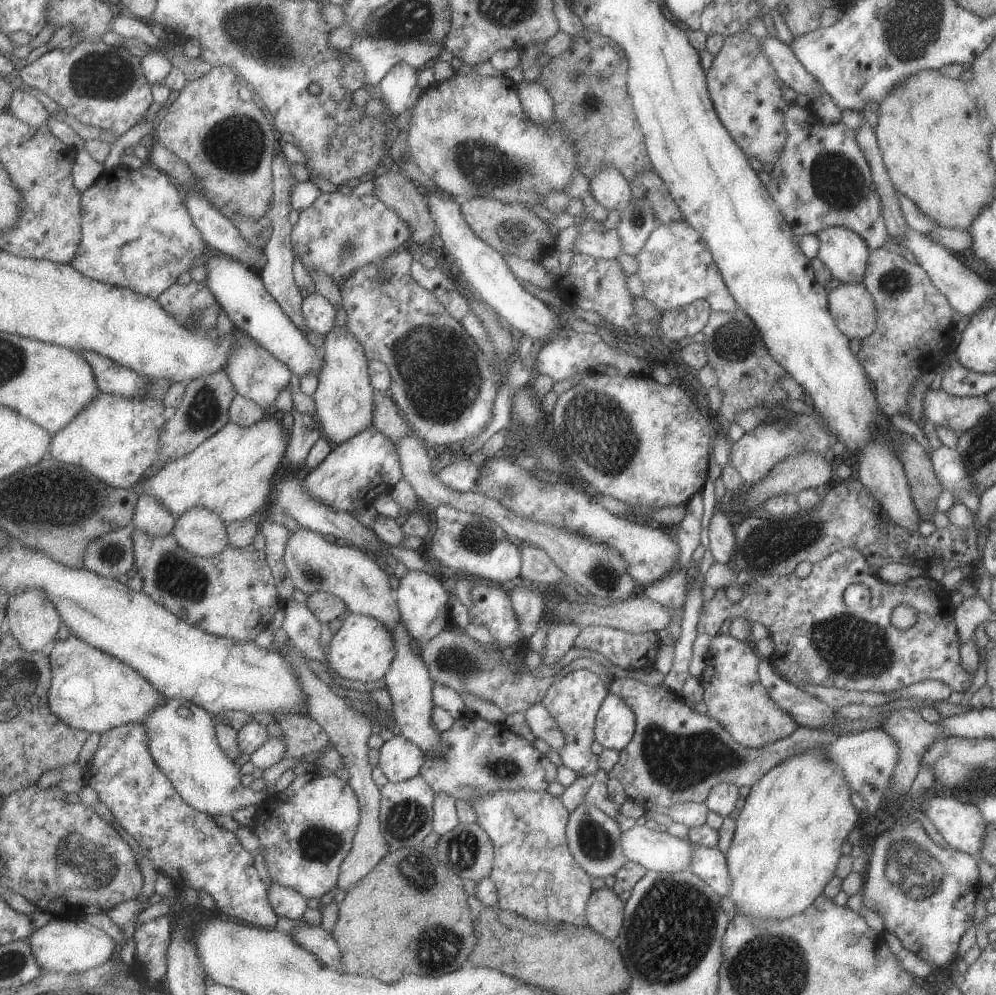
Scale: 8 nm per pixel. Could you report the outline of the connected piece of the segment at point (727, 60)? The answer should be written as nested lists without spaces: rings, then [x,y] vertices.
[[[747,31],[724,37],[721,50],[704,75],[716,115],[735,144],[748,158],[774,164],[786,143],[783,115],[790,102],[783,96],[785,86],[762,51],[760,38]]]

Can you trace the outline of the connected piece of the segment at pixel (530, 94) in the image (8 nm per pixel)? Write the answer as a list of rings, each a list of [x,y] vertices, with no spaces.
[[[539,79],[532,82],[522,80],[518,89],[525,112],[537,124],[552,127],[556,121],[554,98],[547,88],[539,82]]]

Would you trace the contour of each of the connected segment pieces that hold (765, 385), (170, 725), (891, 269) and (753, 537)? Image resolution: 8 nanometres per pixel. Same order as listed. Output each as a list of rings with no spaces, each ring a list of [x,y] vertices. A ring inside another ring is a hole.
[[[739,308],[733,312],[711,311],[707,324],[700,330],[704,336],[703,343],[707,362],[716,374],[715,387],[721,391],[722,401],[717,412],[723,426],[735,422],[737,413],[753,406],[769,407],[772,416],[780,416],[784,411],[776,401],[784,402],[786,392],[778,386],[777,379],[787,375],[765,348],[760,332],[754,322]]]
[[[166,697],[164,703],[153,709],[143,723],[149,733],[149,748],[153,758],[161,767],[161,770],[165,771],[165,774],[173,781],[181,796],[196,809],[214,817],[217,815],[231,815],[235,810],[245,808],[249,804],[254,804],[260,809],[267,802],[269,794],[265,790],[258,793],[251,790],[249,786],[243,786],[240,766],[232,761],[224,749],[221,748],[216,720],[206,708],[190,700]]]
[[[885,246],[869,251],[862,283],[873,299],[877,320],[873,332],[861,339],[856,356],[871,378],[880,412],[887,418],[893,414],[906,417],[909,410],[909,405],[907,405],[909,390],[915,384],[915,379],[919,378],[919,374],[923,373],[925,368],[933,368],[933,364],[937,366],[951,353],[954,335],[951,318],[953,318],[954,310],[919,265],[909,263],[902,255],[889,252]]]
[[[845,479],[833,486],[820,500],[819,506],[805,516],[773,519],[748,516],[733,530],[736,530],[736,551],[730,562],[733,563],[734,572],[745,571],[751,578],[783,576],[793,572],[802,560],[813,564],[845,547],[855,547],[873,569],[889,563],[915,565],[924,570],[930,565],[944,562],[956,562],[962,566],[980,556],[974,527],[962,529],[951,524],[944,528],[934,527],[927,538],[923,538],[918,530],[903,530],[886,517],[859,479]]]

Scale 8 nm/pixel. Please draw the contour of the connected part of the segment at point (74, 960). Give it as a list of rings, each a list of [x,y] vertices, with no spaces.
[[[60,916],[54,917],[49,924],[36,930],[28,940],[33,954],[36,956],[40,967],[46,971],[57,971],[60,973],[80,973],[90,968],[97,968],[107,962],[117,944],[107,932],[93,926],[93,924],[75,920],[63,920]]]

